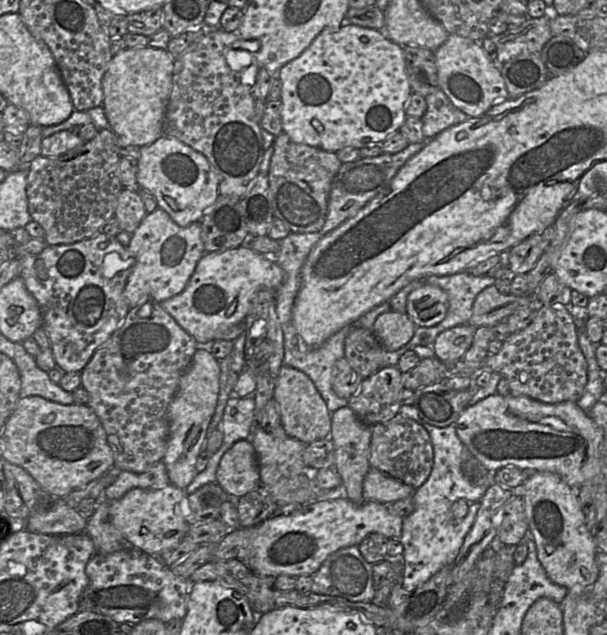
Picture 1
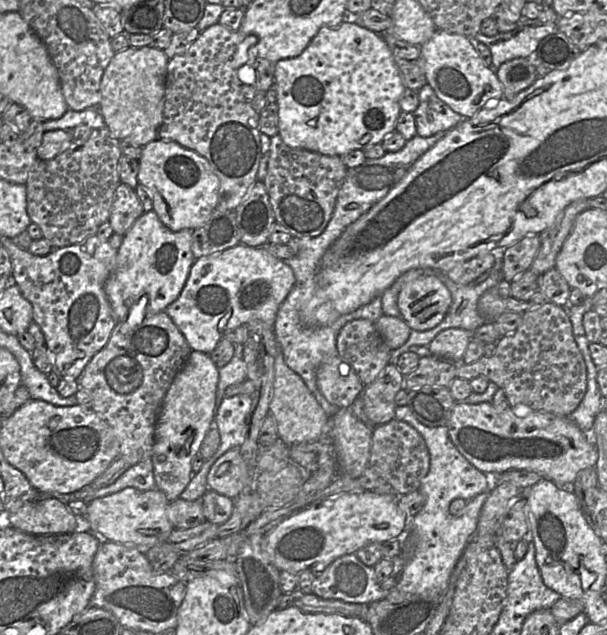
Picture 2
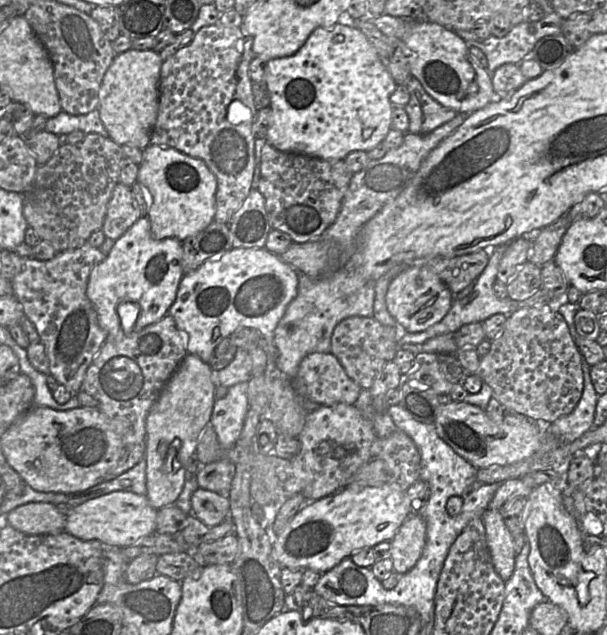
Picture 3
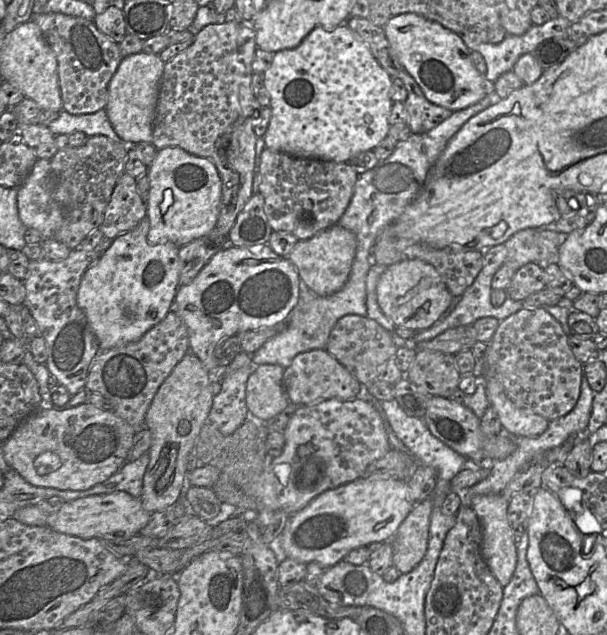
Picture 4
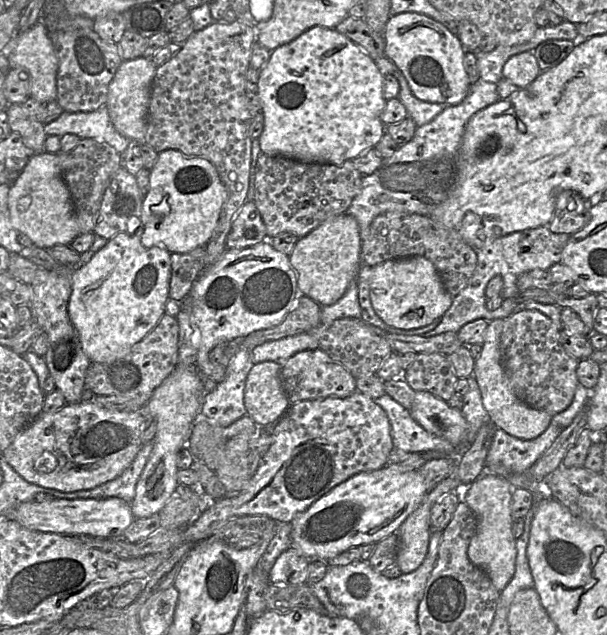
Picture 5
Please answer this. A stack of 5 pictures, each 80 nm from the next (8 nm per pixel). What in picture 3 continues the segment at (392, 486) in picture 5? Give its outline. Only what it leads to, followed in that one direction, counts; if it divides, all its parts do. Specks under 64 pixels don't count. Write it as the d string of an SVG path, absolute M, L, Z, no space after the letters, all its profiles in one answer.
M396 483L344 487L308 504L273 538L275 559L282 567L324 573L359 549L391 541L410 515L405 491Z

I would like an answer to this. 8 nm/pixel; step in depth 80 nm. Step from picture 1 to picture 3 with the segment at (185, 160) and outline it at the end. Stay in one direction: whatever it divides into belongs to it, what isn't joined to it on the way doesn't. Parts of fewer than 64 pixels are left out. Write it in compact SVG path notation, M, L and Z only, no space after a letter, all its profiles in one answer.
M150 144L144 148L137 182L142 183L152 197L148 218L154 239L174 238L182 242L214 221L217 179L203 160L172 147Z

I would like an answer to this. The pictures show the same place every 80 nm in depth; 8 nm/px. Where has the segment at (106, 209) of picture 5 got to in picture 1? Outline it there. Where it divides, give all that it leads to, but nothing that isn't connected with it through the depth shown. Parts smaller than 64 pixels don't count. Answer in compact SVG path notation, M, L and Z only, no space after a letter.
M123 188L118 196L114 217L123 232L132 234L146 216L143 201L137 192Z

